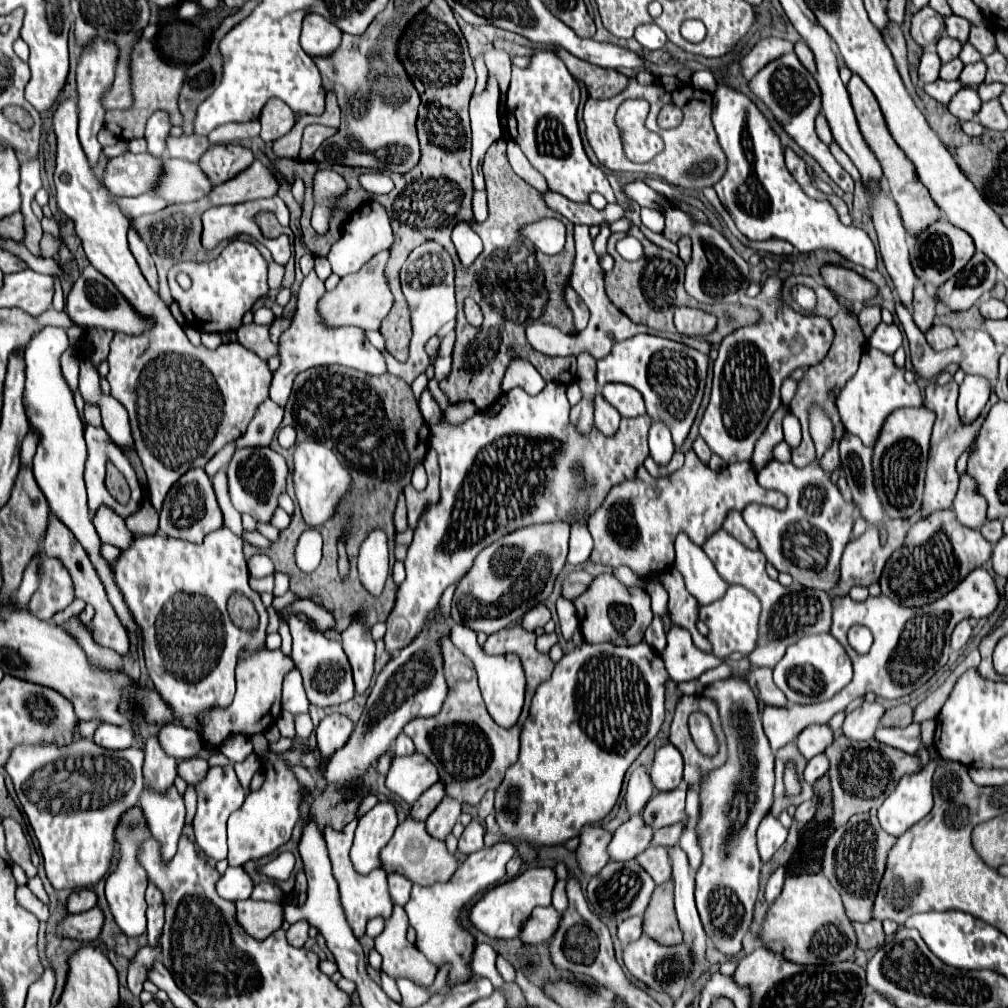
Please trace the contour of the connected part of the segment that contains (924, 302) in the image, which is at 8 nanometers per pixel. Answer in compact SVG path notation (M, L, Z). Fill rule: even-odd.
M922 282L914 288L914 322L922 332L930 330L936 320L936 300L930 296Z

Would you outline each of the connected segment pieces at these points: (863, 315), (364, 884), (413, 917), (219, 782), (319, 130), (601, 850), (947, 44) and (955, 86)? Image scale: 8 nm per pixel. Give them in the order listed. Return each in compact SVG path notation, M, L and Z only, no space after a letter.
M868 306L868 310L860 310L858 314L862 330L866 334L866 338L872 334L872 330L880 324L880 306Z
M352 820L344 832L336 832L330 826L326 826L324 832L330 834L328 852L330 852L330 860L332 860L334 878L336 878L336 882L340 886L340 900L342 900L344 912L346 912L346 916L350 920L350 926L354 928L354 936L362 938L364 932L366 932L368 920L372 920L376 916L388 918L392 914L392 900L390 900L390 892L388 892L388 882L386 882L386 872L384 870L378 870L378 874L368 874L368 876L362 876L362 874L358 874L354 870L354 864L350 860L350 848L352 848L356 826L358 826L358 820Z
M498 842L494 846L486 846L474 852L460 864L458 872L450 878L450 884L432 884L432 886L414 886L408 904L404 906L410 926L416 930L416 948L434 962L436 968L450 964L446 984L458 986L472 978L472 954L476 946L476 938L460 926L462 908L476 898L478 894L488 892L498 886L506 876L506 862L514 856L514 846L510 842Z
M212 766L206 774L206 778L196 784L196 792L198 792L198 810L194 816L194 836L196 836L196 844L200 846L200 850L214 860L224 860L228 854L228 846L226 846L226 822L228 816L238 810L238 806L244 804L246 792L242 790L240 782L236 780L236 772L232 766Z
M312 124L312 126L306 126L304 130L304 136L302 136L302 150L300 150L300 160L310 160L312 154L316 152L316 148L326 140L330 138L332 128L328 126L320 126L320 124Z
M584 826L580 832L580 846L576 848L578 864L582 872L594 876L598 874L604 864L610 862L610 856L606 852L606 844L610 842L612 832L604 830L602 826Z
M942 36L938 40L938 56L942 62L950 62L954 58L958 58L962 52L962 44L956 40L956 38L950 38L950 36Z
M936 80L936 82L924 86L926 94L930 94L932 98L936 98L942 104L948 104L950 102L950 96L954 96L954 92L960 92L962 88L974 88L976 90L976 86L964 86L964 84L958 84L958 80L952 80L952 82Z

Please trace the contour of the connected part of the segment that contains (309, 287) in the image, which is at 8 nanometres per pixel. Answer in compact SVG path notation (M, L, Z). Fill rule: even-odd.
M310 272L300 286L298 308L296 308L296 314L292 318L292 324L286 332L282 332L280 344L278 344L280 346L280 368L274 372L272 386L270 386L270 400L274 400L278 406L286 404L294 378L300 372L314 368L314 366L342 364L342 366L350 366L350 368L368 372L370 376L382 376L382 374L388 372L384 356L370 344L364 330L360 330L356 326L330 328L330 326L324 324L324 320L318 312L318 302L324 294L326 294L324 282L320 282L318 276L314 272Z

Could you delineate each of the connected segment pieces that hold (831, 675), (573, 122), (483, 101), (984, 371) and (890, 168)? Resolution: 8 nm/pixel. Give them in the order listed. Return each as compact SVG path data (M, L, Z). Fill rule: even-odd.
M832 634L806 636L788 646L786 656L774 668L774 684L792 704L818 704L830 700L852 680L852 664L846 650Z
M544 50L534 54L528 68L512 66L512 82L506 100L506 118L512 122L508 124L508 132L530 164L546 178L548 188L580 204L586 204L592 192L602 194L608 204L616 204L606 174L602 168L594 166L584 152L576 118L578 106L580 86L556 52Z
M494 74L488 76L482 94L472 96L472 170L474 188L484 190L482 160L492 142L502 138L500 124L500 88Z
M966 330L966 332L956 332L956 338L958 338L958 348L962 350L960 368L964 372L986 376L986 380L990 380L990 386L994 390L994 384L998 380L1000 352L990 340L990 334L984 330Z
M856 76L850 78L848 94L852 100L852 108L856 112L856 118L858 118L860 132L862 132L866 144L876 154L876 158L884 170L890 194L898 204L898 210L900 210L900 216L902 216L908 236L910 238L920 236L930 224L942 220L942 210L934 204L934 200L930 200L930 192L926 192L926 186L918 180L918 174L914 172L914 164L910 164L910 160L906 160L906 154L902 154L902 148L898 148L898 144L894 144L894 138L890 136L890 130L886 128L886 120L882 120L882 110L878 108L874 94L870 90L864 90L862 80L856 80Z

